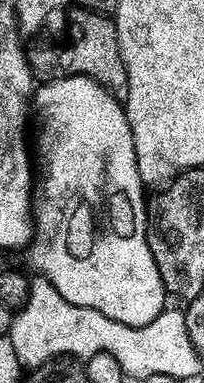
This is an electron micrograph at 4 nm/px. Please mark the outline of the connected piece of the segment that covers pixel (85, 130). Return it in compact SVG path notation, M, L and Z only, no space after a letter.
M64 76L61 80L53 80L50 82L43 82L36 87L35 95L33 97L33 104L34 107L37 109L39 108L39 120L43 123L43 129L39 132L39 156L37 152L37 160L39 160L43 164L47 164L43 168L43 177L38 177L37 180L37 195L34 197L33 200L33 235L29 241L29 249L31 248L31 264L36 273L40 276L44 276L45 279L48 279L49 282L53 284L57 288L57 292L61 294L62 298L67 299L71 303L75 303L79 307L89 307L93 310L100 311L101 314L106 316L106 318L111 318L115 322L124 323L125 326L131 327L143 327L146 324L153 322L155 318L159 314L163 312L165 309L165 305L168 303L169 297L167 295L167 291L165 290L165 286L161 282L161 274L157 270L157 262L153 262L153 254L149 250L149 242L147 241L147 206L148 201L145 199L143 200L143 192L145 193L145 185L143 179L141 178L141 174L137 170L137 154L133 150L133 134L131 133L131 127L129 126L129 122L127 121L127 113L125 111L124 105L122 103L119 104L114 95L108 92L107 89L100 86L96 80L90 80L88 76Z

